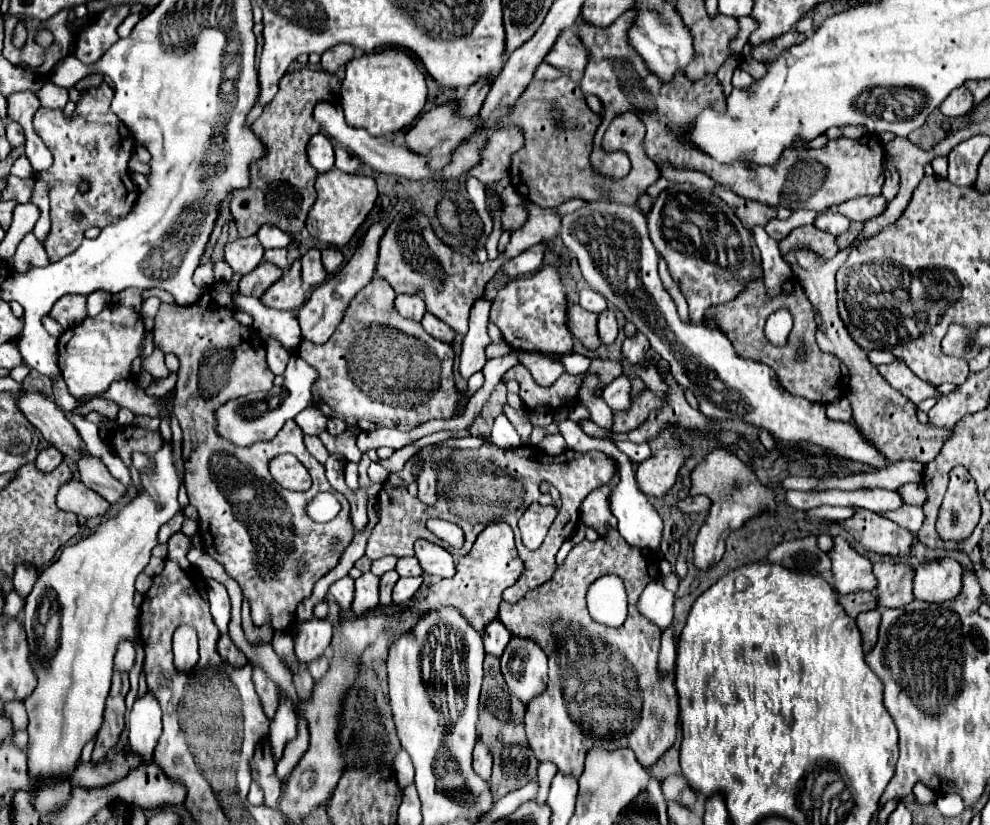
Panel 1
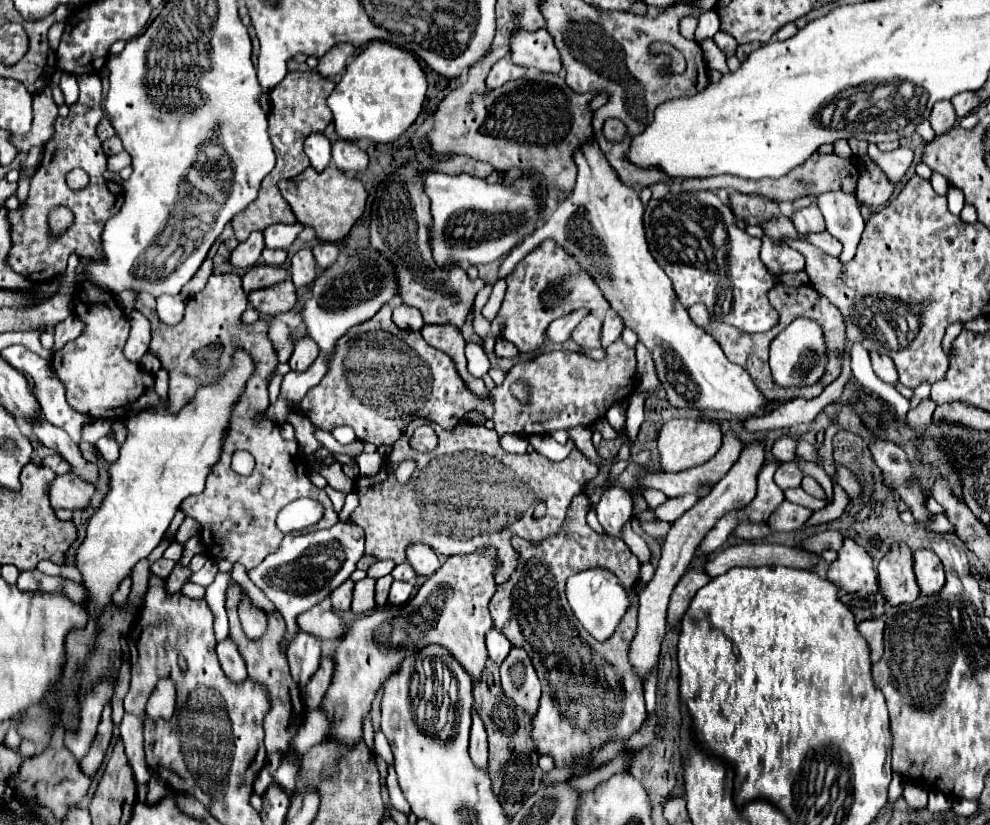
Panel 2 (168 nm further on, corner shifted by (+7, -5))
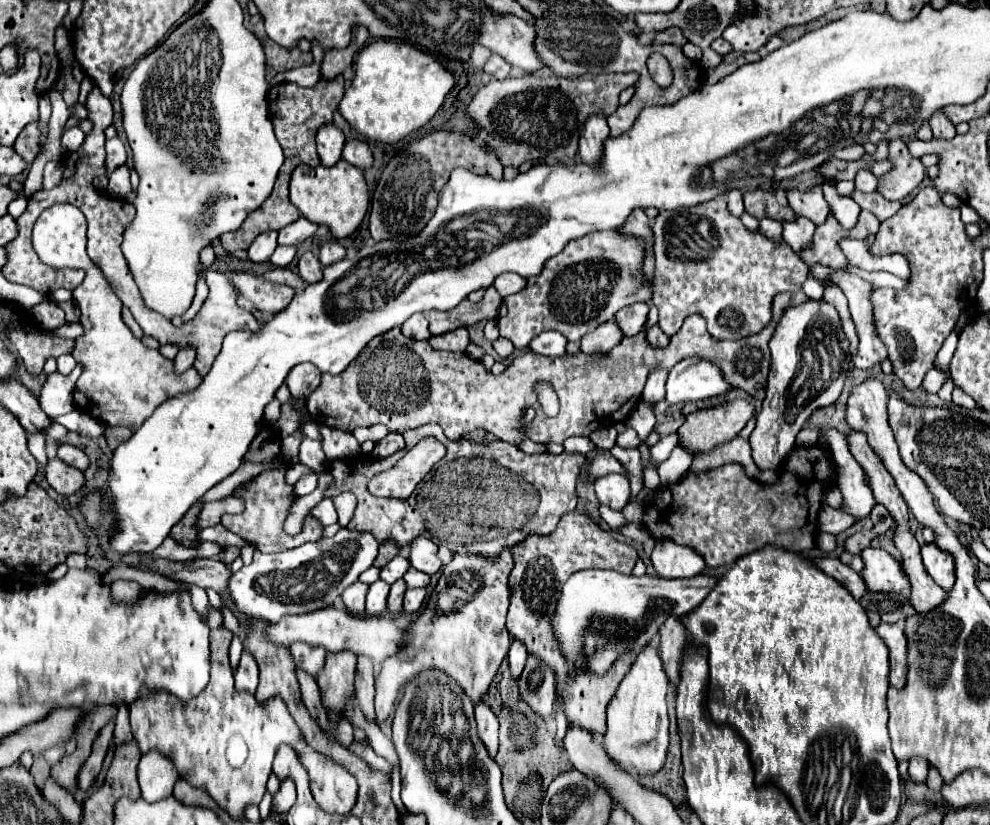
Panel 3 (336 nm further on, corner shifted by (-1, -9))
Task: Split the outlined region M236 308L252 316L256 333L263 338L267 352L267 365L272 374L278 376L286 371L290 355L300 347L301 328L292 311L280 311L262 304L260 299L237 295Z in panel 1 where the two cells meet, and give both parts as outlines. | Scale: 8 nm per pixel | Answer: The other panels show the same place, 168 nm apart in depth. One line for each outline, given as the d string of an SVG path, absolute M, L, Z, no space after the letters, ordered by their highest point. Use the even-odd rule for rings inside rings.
M243 295L235 297L235 305L238 310L252 316L254 323L251 328L261 338L276 340L290 355L297 353L303 339L299 322L292 311L270 308L262 304L260 299Z
M263 339L267 352L267 365L272 374L278 376L286 371L290 354L280 346L280 343L272 339Z

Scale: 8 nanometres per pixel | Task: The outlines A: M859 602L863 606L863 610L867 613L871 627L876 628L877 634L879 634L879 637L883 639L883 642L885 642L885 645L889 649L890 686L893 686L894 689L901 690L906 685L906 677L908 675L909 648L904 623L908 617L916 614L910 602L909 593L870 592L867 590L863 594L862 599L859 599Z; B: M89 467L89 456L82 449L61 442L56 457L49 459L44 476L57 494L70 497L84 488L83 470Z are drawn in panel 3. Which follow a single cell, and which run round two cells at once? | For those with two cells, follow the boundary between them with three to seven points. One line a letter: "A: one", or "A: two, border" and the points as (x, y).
A: two, border (903, 623), (899, 621), (893, 623), (882, 622), (876, 628)
B: two, border (56, 456), (76, 467), (81, 472)

